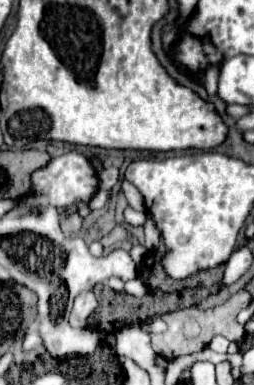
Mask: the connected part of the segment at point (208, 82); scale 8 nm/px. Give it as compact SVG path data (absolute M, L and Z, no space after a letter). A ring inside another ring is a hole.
M211 65L204 72L204 87L209 96L212 96L217 92L217 83L220 74L220 68L221 67L219 65Z

